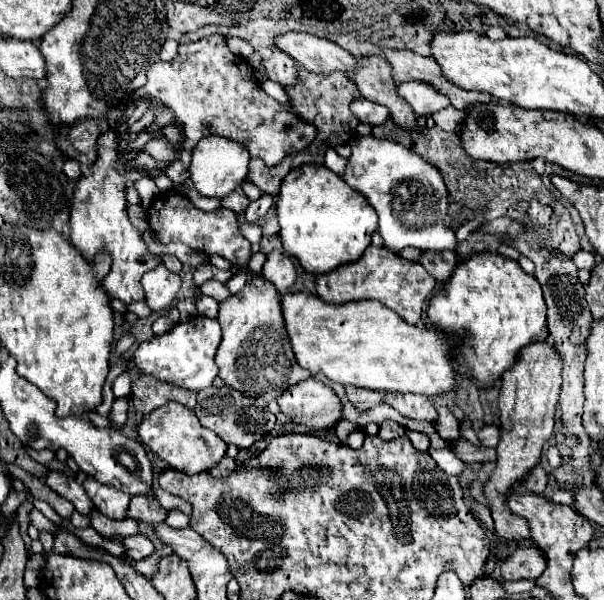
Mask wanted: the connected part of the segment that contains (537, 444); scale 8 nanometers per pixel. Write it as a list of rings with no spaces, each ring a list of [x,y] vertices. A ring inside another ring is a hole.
[[[550,339],[530,343],[520,351],[520,357],[512,369],[502,375],[502,391],[500,391],[500,441],[496,447],[496,467],[490,479],[484,483],[484,495],[492,507],[492,517],[496,523],[498,535],[506,543],[518,543],[530,539],[530,529],[526,519],[520,515],[512,515],[506,507],[506,499],[516,483],[520,483],[530,469],[540,463],[546,441],[554,431],[554,413],[560,395],[560,377],[562,359],[556,353]]]

